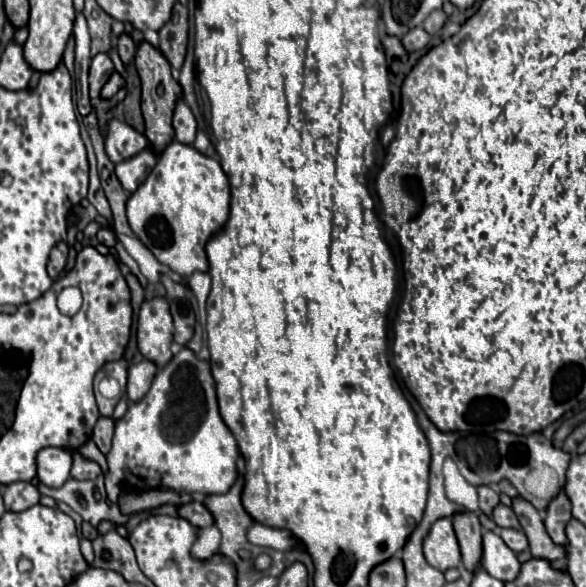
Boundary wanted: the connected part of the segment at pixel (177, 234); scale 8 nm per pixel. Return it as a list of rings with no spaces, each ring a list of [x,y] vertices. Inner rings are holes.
[[[174,140],[158,156],[156,166],[126,204],[128,224],[142,244],[180,276],[208,270],[204,246],[228,220],[230,184],[222,166],[188,144]]]

